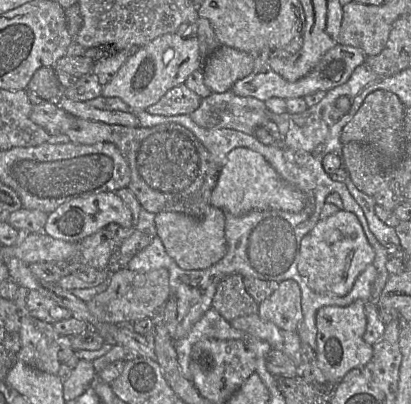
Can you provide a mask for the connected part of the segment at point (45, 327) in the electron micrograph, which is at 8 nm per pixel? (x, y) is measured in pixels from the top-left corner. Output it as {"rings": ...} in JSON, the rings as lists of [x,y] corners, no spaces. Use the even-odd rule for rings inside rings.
{"rings":[[[21,316],[18,360],[38,371],[57,375],[61,366],[58,359],[59,338],[53,324]]]}

